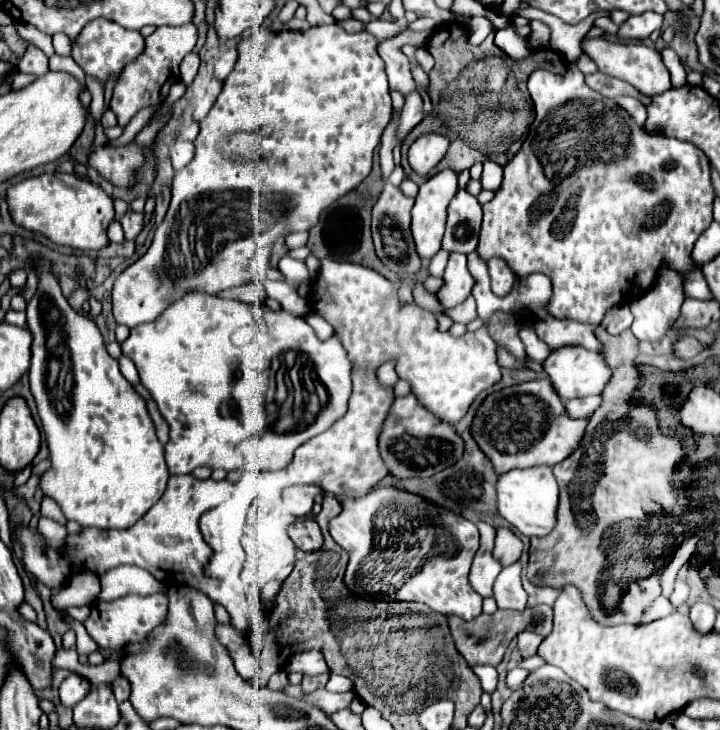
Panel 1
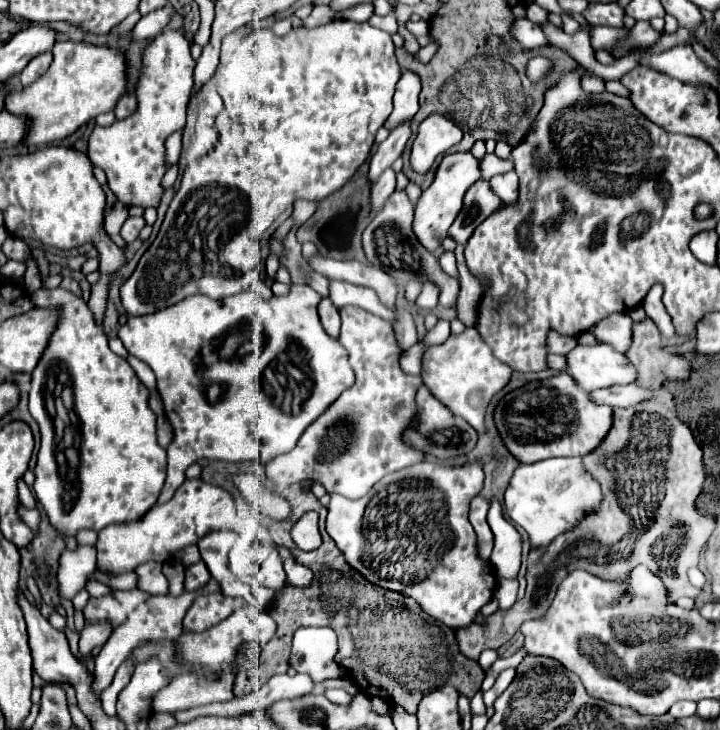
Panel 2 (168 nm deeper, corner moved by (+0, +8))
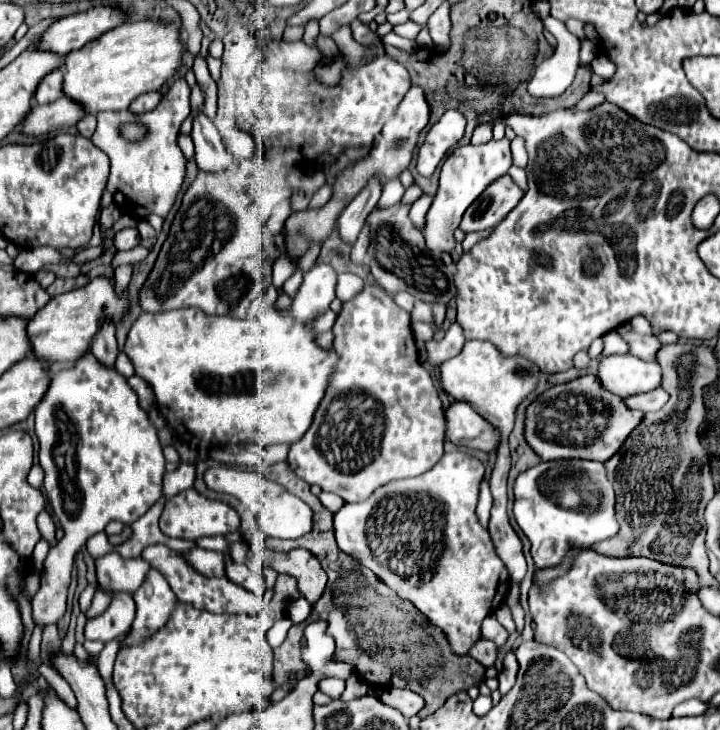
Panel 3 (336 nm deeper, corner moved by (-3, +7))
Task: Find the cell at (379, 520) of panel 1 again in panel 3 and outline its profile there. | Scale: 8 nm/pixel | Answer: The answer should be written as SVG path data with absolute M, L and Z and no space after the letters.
M461 451L445 453L443 459L425 475L387 483L367 501L345 503L333 515L335 539L341 551L371 569L399 597L411 601L431 623L441 627L457 655L467 655L471 645L481 637L481 621L491 615L509 593L507 569L497 553L493 553L491 537L487 529L479 525L475 515L483 475L485 467L479 459Z

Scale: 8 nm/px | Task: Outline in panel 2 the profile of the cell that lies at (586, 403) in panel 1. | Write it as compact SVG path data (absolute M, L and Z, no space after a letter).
M628 384L628 386L614 386L614 388L598 390L598 392L592 392L590 396L592 396L594 402L598 402L598 404L608 404L608 406L612 406L612 408L616 408L616 406L628 408L628 406L646 402L646 400L652 396L652 392L646 390L646 388L642 388L642 386Z

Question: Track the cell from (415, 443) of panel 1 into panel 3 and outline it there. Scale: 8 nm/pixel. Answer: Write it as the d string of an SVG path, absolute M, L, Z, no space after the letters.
M453 401L445 409L445 439L457 447L493 451L499 443L499 431L491 427L471 405Z

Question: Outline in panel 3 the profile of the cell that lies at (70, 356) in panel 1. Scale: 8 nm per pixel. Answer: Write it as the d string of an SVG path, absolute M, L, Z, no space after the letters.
M87 351L83 359L77 359L73 367L61 369L53 375L45 399L41 399L41 403L35 407L35 433L39 437L39 465L45 471L43 491L51 505L53 517L63 529L63 539L49 549L49 555L43 561L41 587L33 595L33 619L35 623L47 625L57 623L65 615L75 553L91 535L101 533L107 523L121 521L131 525L145 515L145 511L161 497L165 459L157 429L149 421L147 411L141 409L139 397L127 383L127 377L117 373L115 367L101 367L101 363L93 359L91 351Z

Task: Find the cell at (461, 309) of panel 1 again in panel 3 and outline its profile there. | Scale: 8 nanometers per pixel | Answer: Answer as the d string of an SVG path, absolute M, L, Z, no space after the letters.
M397 203L389 209L377 209L369 215L371 223L371 243L369 243L369 269L375 281L389 293L407 291L415 299L421 299L425 303L449 303L455 295L455 283L451 269L441 261L439 253L433 255L431 249L427 249L421 231L411 223L409 219L409 205Z

